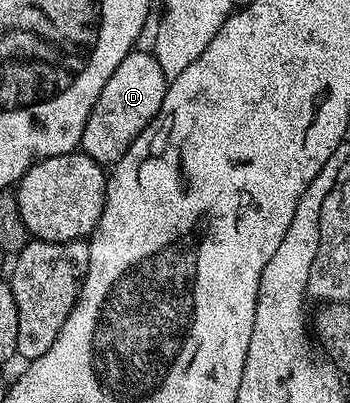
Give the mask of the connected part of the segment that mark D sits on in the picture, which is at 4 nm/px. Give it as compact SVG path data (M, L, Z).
M136 48L111 72L111 80L103 84L103 92L99 92L99 100L95 100L95 108L91 108L91 116L83 128L83 136L79 147L80 153L95 160L102 168L112 168L117 161L131 148L131 144L155 120L159 108L163 104L167 79L163 68L157 63L152 53L145 53Z

